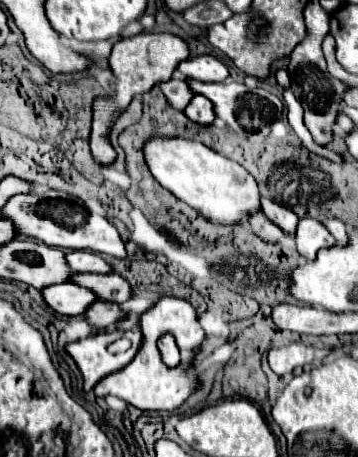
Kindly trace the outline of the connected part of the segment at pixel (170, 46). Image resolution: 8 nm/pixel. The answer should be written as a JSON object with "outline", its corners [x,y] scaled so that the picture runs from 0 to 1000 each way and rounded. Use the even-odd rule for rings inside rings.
{"outline":[[[402,70],[402,74],[385,74],[385,79],[341,83],[318,96],[313,118],[307,118],[307,149],[324,162],[318,206],[263,223],[263,276],[257,276],[251,324],[257,324],[257,341],[268,346],[268,354],[307,359],[324,341],[324,333],[313,328],[313,319],[302,311],[302,289],[307,289],[307,276],[318,267],[318,254],[363,228],[374,206],[402,206],[430,184],[475,175],[492,144],[520,127],[531,127],[525,92],[503,79],[492,79],[492,74],[464,74],[464,70]]]}

